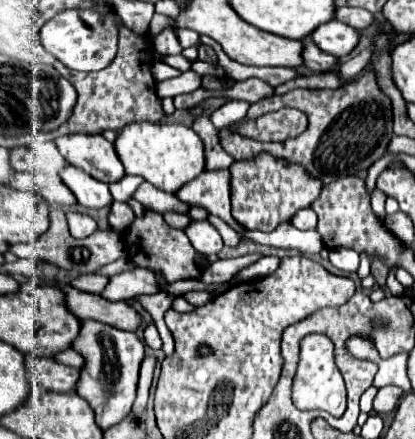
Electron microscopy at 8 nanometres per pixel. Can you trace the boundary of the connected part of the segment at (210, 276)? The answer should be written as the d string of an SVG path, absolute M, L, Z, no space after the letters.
M245 254L245 256L239 256L239 258L231 258L231 260L217 260L209 268L203 270L199 280L205 282L205 284L229 282L241 268L255 264L259 258L263 258L263 254Z

